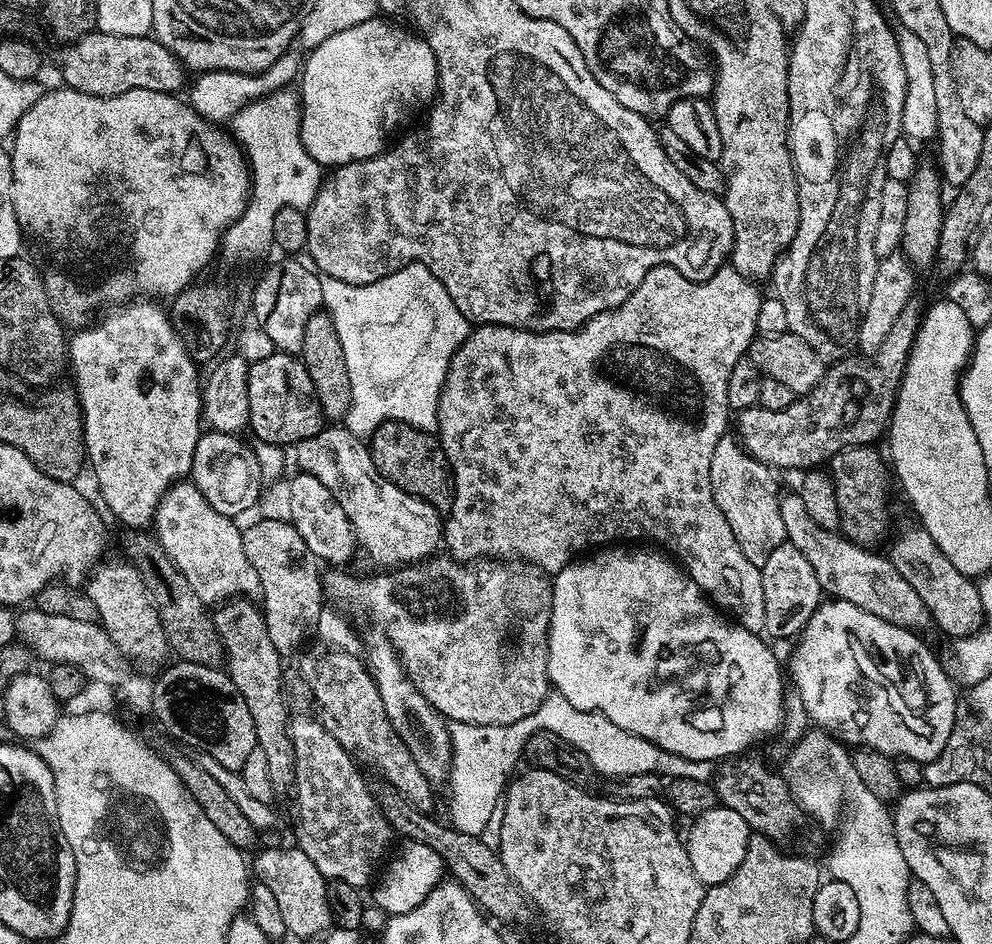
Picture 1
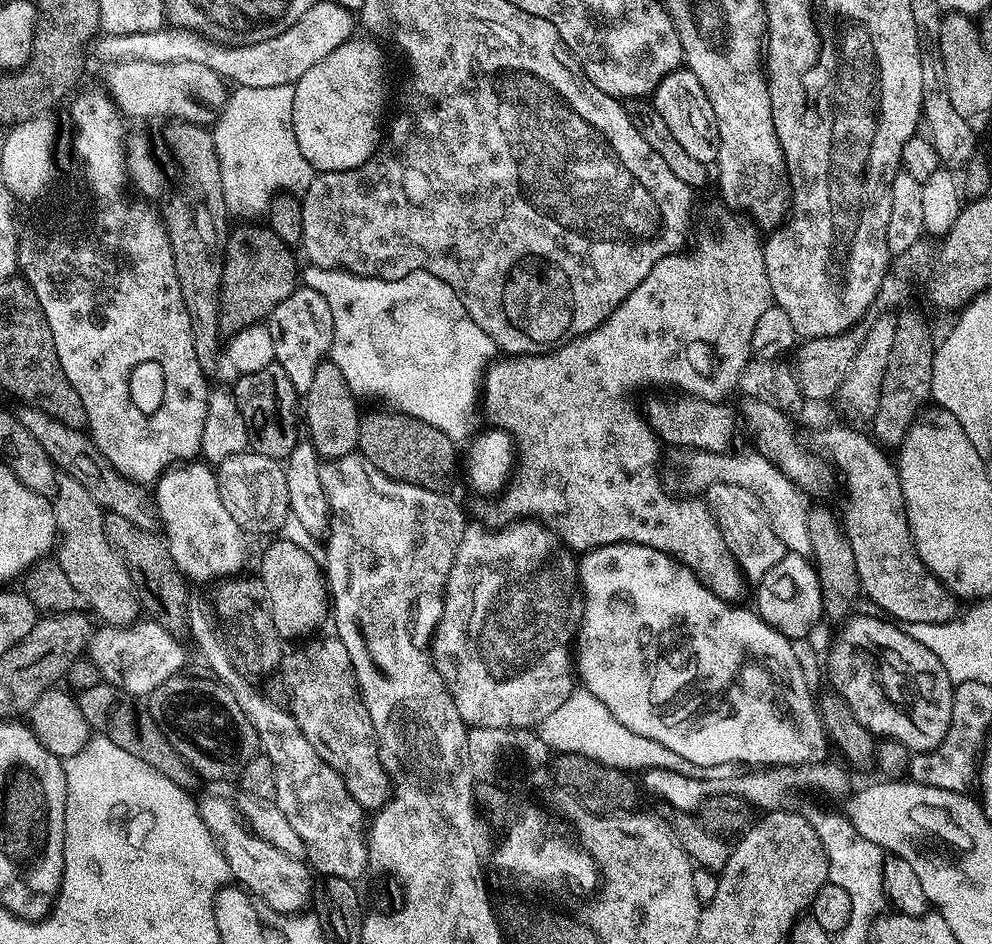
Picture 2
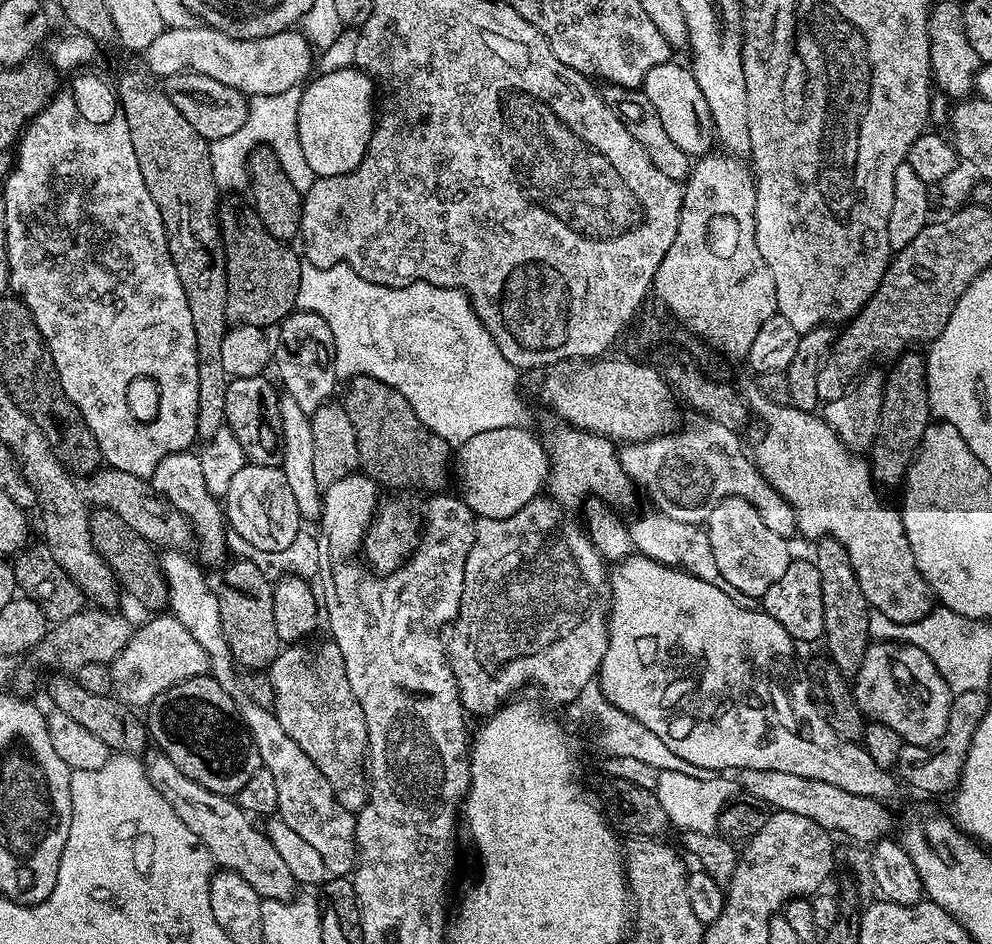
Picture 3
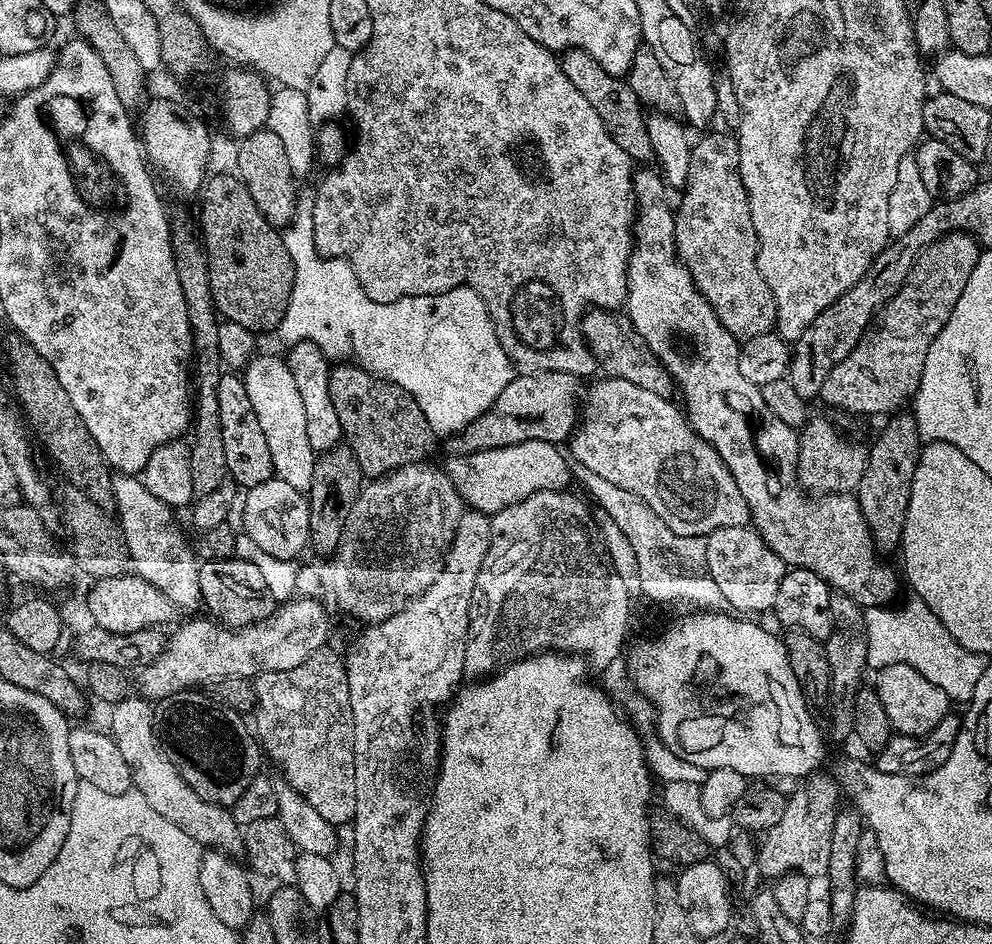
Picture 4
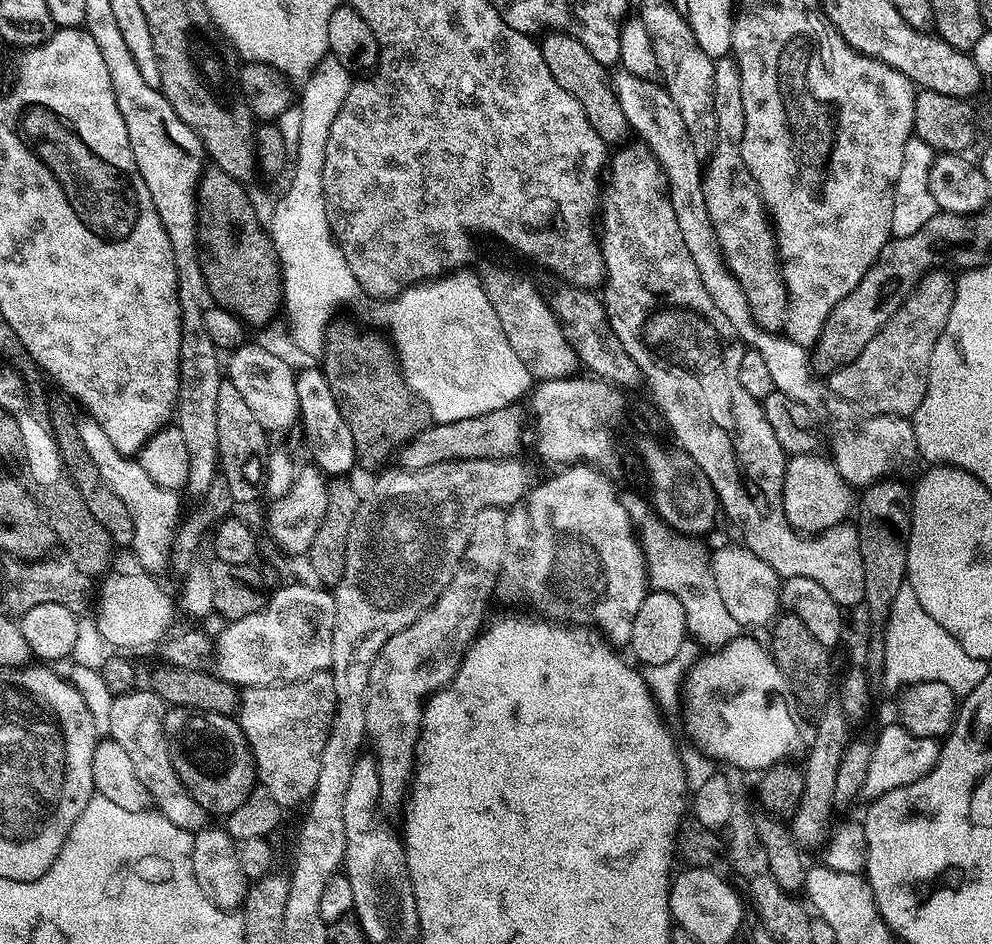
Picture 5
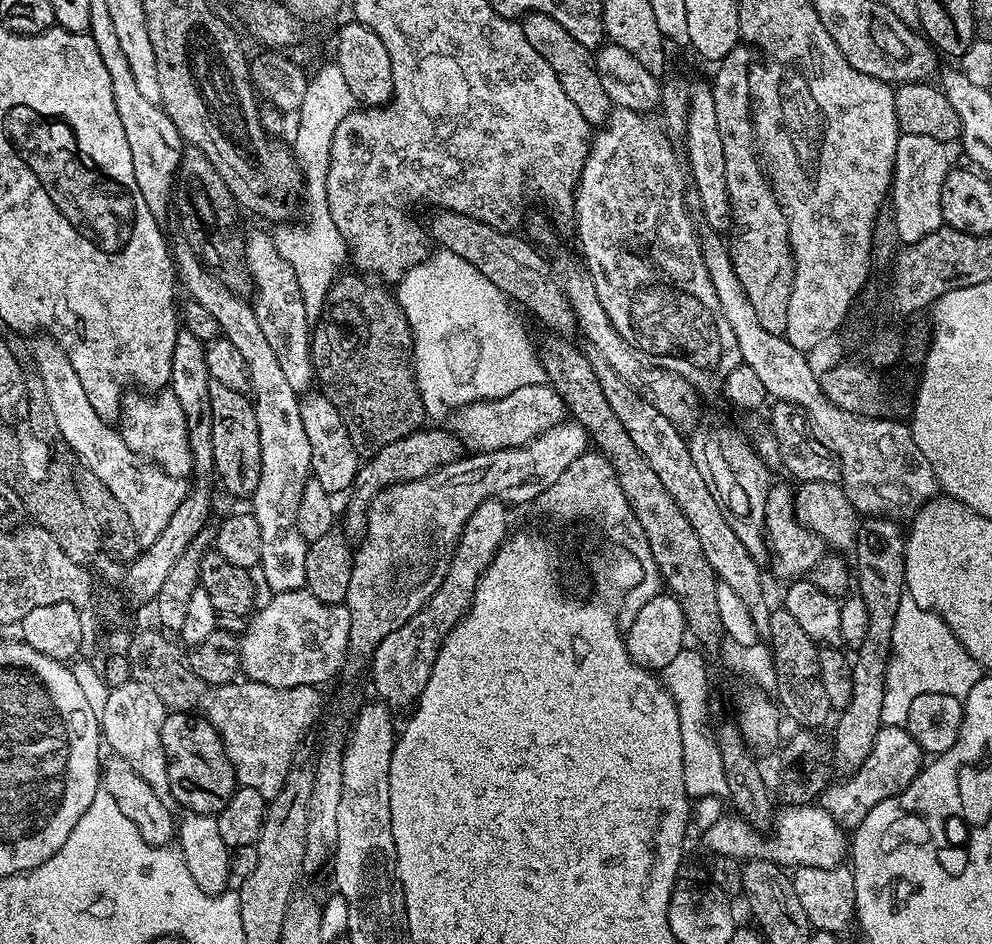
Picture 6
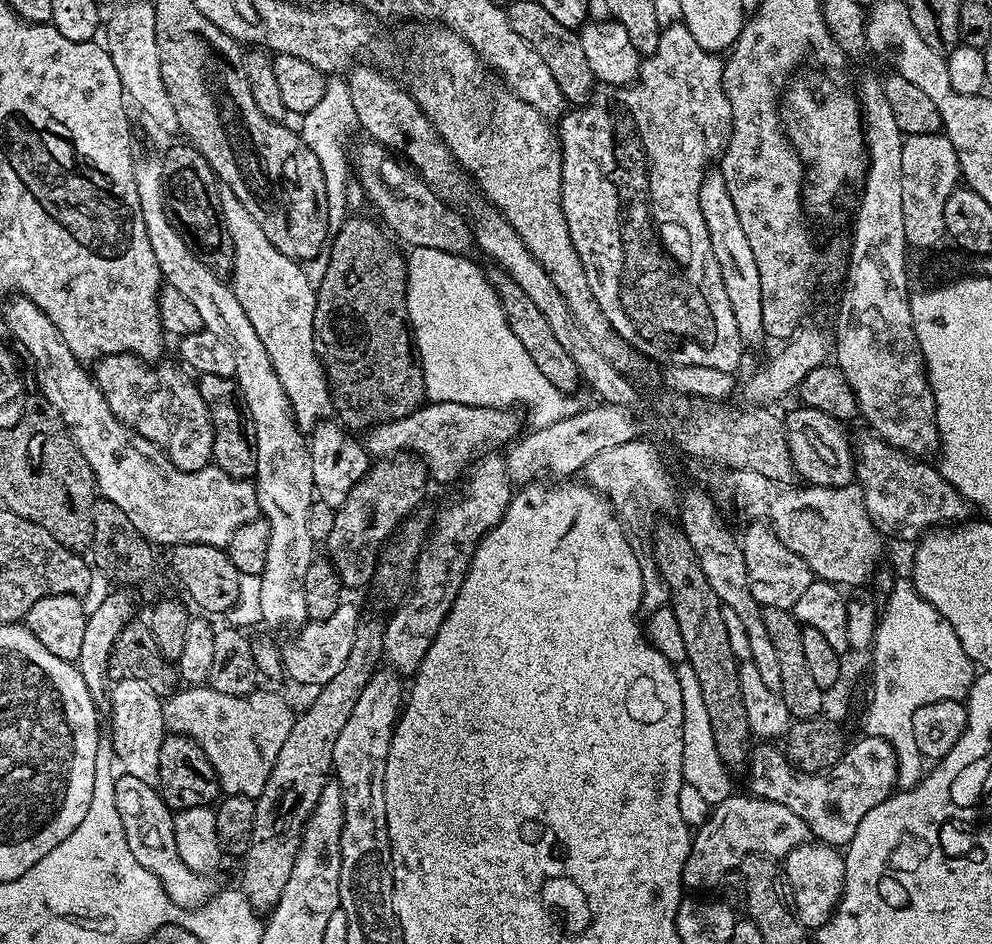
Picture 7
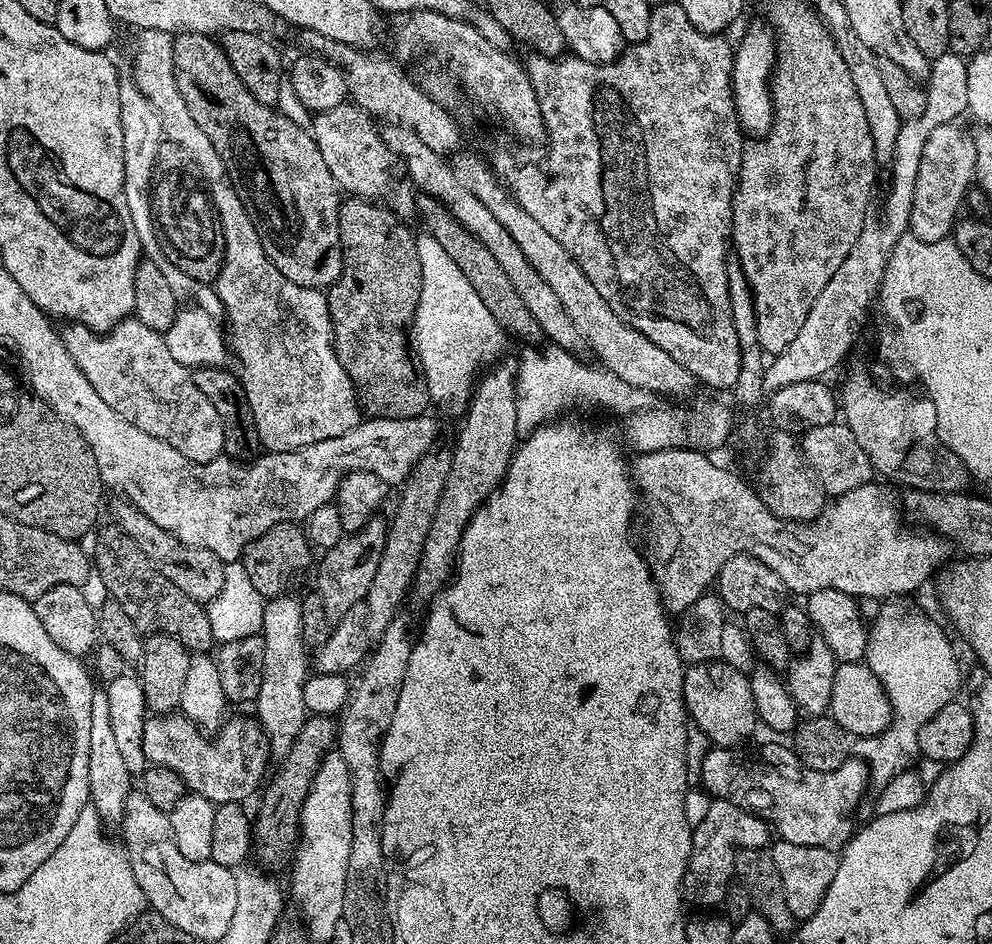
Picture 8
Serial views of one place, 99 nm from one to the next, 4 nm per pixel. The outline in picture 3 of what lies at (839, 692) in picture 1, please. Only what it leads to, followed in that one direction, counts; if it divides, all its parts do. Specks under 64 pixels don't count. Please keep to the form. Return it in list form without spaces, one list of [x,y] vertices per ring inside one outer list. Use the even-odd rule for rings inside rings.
[[[872,642],[862,658],[862,666],[855,674],[854,695],[857,706],[869,721],[877,720],[890,726],[890,730],[898,730],[905,744],[932,744],[942,738],[946,730],[954,693],[942,678],[942,674],[938,674],[934,662],[930,662],[930,658],[922,654],[922,650],[912,644]]]

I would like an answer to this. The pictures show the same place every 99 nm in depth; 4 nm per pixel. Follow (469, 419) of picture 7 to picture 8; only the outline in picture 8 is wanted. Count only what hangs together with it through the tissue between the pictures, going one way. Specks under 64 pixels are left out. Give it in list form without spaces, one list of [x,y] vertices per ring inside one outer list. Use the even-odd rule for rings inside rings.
[[[428,414],[407,420],[377,416],[364,418],[356,427],[342,434],[344,440],[340,440],[340,448],[368,448],[368,452],[360,452],[360,460],[368,464],[364,471],[373,472],[389,486],[400,486],[412,475],[408,465],[416,465],[427,452],[433,451],[435,444],[432,443],[440,428],[431,418]]]

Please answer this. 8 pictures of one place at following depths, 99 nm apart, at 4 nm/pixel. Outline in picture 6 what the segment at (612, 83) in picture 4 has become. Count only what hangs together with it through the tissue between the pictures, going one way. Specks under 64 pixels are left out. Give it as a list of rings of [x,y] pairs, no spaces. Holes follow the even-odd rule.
[[[530,12],[523,17],[522,27],[526,34],[526,42],[530,42],[530,46],[534,46],[534,50],[538,50],[542,58],[546,58],[546,62],[550,62],[550,70],[554,70],[558,82],[562,82],[562,90],[566,90],[570,102],[578,106],[582,118],[586,118],[590,126],[603,126],[614,105],[598,76],[593,49],[582,46],[582,42],[578,42],[578,38],[574,38],[574,34],[570,34],[570,30],[562,26],[562,22],[554,22],[550,14]]]

